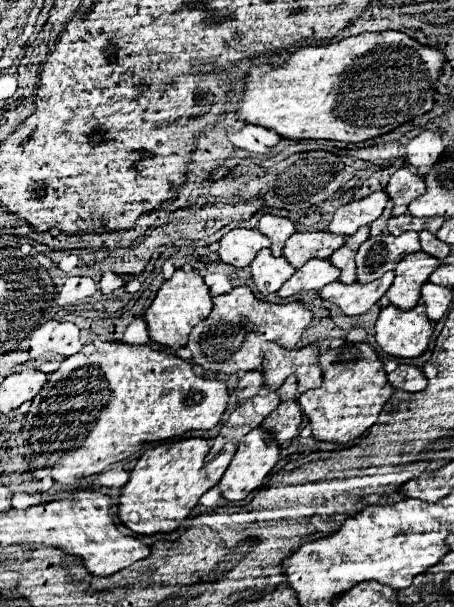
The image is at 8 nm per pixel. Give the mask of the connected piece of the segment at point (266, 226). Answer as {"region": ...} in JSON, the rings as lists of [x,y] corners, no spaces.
{"region":[[[264,214],[260,218],[258,230],[272,240],[270,250],[274,256],[282,256],[282,248],[284,248],[286,240],[296,232],[294,224],[288,218],[280,218],[280,216],[272,216],[272,214]]]}

